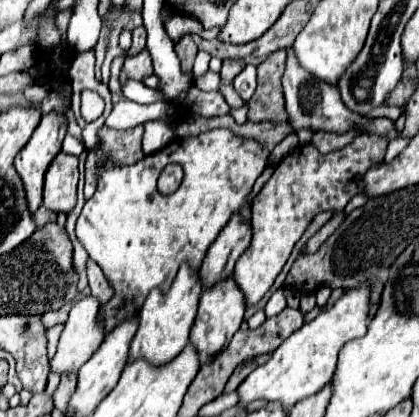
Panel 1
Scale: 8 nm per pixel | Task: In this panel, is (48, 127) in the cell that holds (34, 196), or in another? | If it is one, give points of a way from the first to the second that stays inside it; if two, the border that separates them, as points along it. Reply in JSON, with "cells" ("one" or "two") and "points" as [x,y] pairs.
{"cells":"one","points":[[29,181],[27,167]]}

